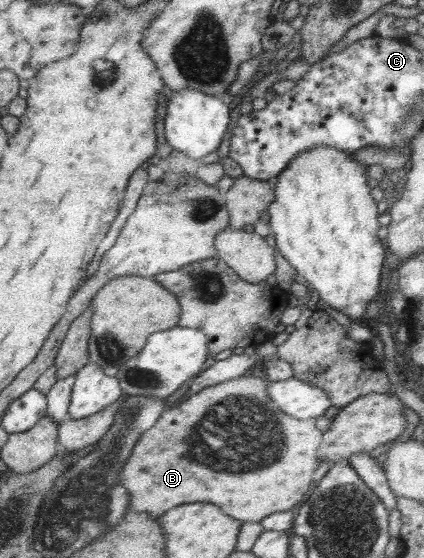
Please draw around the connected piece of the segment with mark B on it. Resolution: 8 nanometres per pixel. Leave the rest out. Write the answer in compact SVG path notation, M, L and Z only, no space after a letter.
M251 373L245 374L231 380L220 382L219 384L214 384L213 386L202 388L197 394L192 394L187 400L180 400L176 406L165 408L158 418L157 423L141 434L137 444L135 444L133 454L129 456L129 460L127 460L127 464L125 464L123 472L121 472L123 486L133 496L131 498L133 510L135 512L147 512L153 518L157 518L163 512L167 512L169 508L175 508L177 504L185 504L185 502L211 502L211 504L218 506L221 512L225 512L227 516L242 523L260 523L269 514L273 514L274 512L287 512L288 510L296 509L303 503L305 498L313 490L314 472L322 464L322 460L319 459L320 456L317 454L317 449L322 439L322 432L316 428L315 419L295 420L292 416L286 415L277 406L277 403L271 400L267 392L267 385L268 382L265 379L253 376Z

